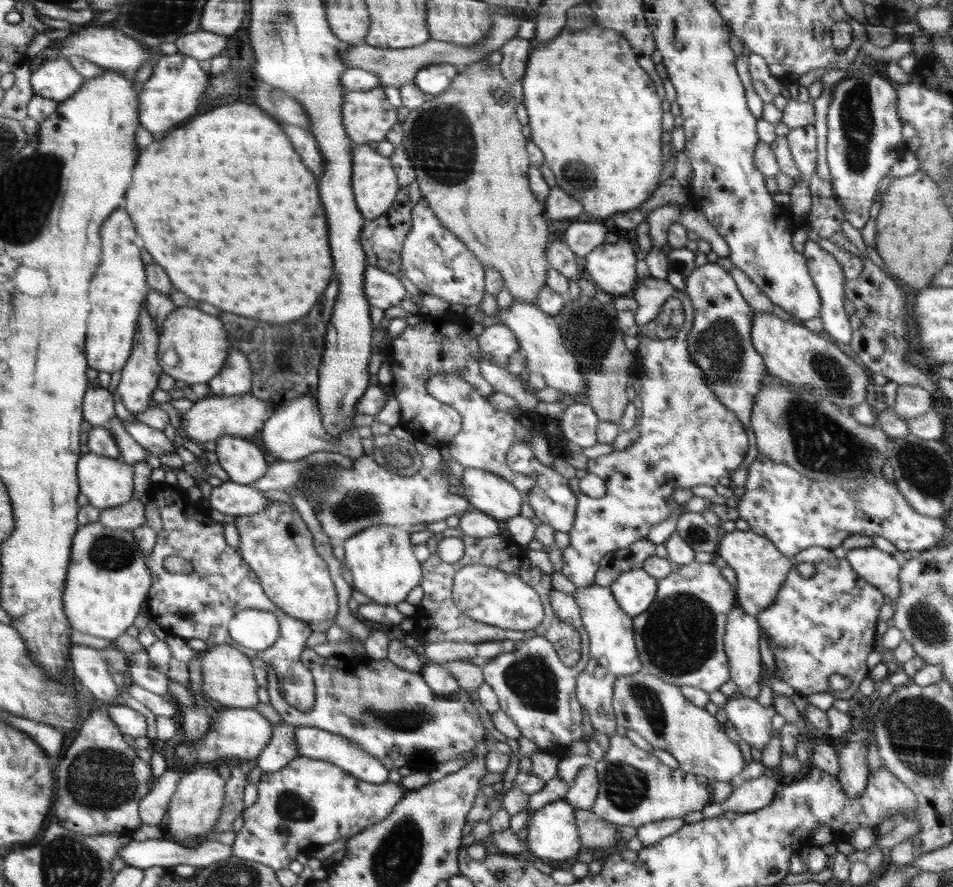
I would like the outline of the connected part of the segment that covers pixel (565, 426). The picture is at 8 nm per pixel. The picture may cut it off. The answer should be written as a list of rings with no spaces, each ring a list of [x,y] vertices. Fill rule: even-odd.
[[[572,403],[563,412],[561,429],[566,439],[576,442],[583,449],[597,442],[597,414],[592,407],[583,403]]]

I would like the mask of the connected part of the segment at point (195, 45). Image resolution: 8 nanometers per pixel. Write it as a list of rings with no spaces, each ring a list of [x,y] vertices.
[[[199,30],[176,40],[178,53],[194,57],[196,60],[208,60],[227,50],[228,38]]]

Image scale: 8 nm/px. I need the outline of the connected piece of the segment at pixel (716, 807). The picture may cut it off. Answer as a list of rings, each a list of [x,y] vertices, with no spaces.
[[[760,776],[747,781],[738,781],[732,794],[721,803],[710,802],[703,808],[706,819],[722,816],[732,810],[738,813],[754,812],[774,800],[779,785],[774,779]]]

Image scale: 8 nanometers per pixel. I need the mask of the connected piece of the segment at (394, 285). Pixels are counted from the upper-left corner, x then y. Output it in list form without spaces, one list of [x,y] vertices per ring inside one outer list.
[[[367,265],[364,275],[366,298],[370,306],[386,311],[400,305],[400,302],[406,298],[407,292],[397,274],[390,274]]]

